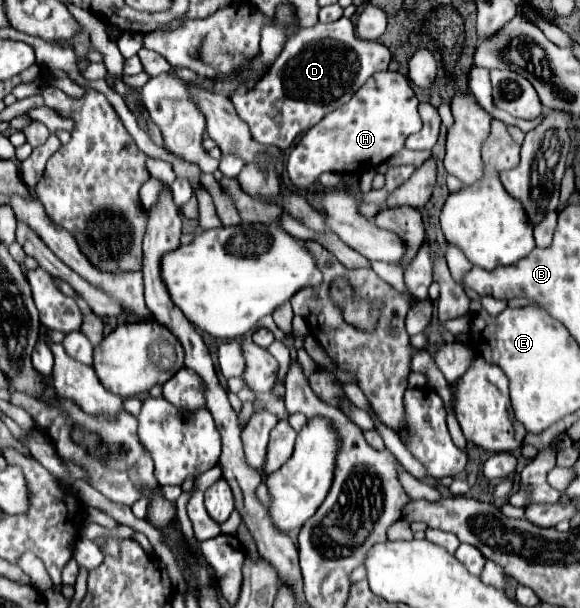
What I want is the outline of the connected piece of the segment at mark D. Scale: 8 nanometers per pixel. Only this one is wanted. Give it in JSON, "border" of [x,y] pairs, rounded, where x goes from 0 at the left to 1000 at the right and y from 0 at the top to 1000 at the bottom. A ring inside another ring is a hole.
{"border":[[[602,30],[571,39],[550,36],[540,46],[519,46],[512,59],[491,72],[481,99],[467,105],[443,141],[433,151],[405,151],[398,164],[440,234],[495,247],[516,220],[605,164],[643,118],[667,115],[671,99],[674,86],[660,72],[612,59]]]}

